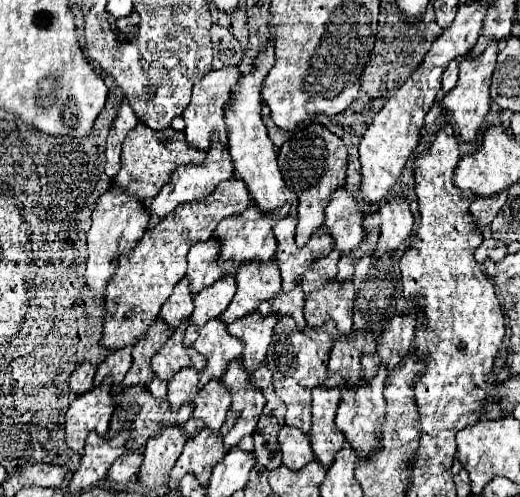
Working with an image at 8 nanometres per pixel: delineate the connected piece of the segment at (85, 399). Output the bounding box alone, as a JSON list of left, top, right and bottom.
[67,380,113,454]

